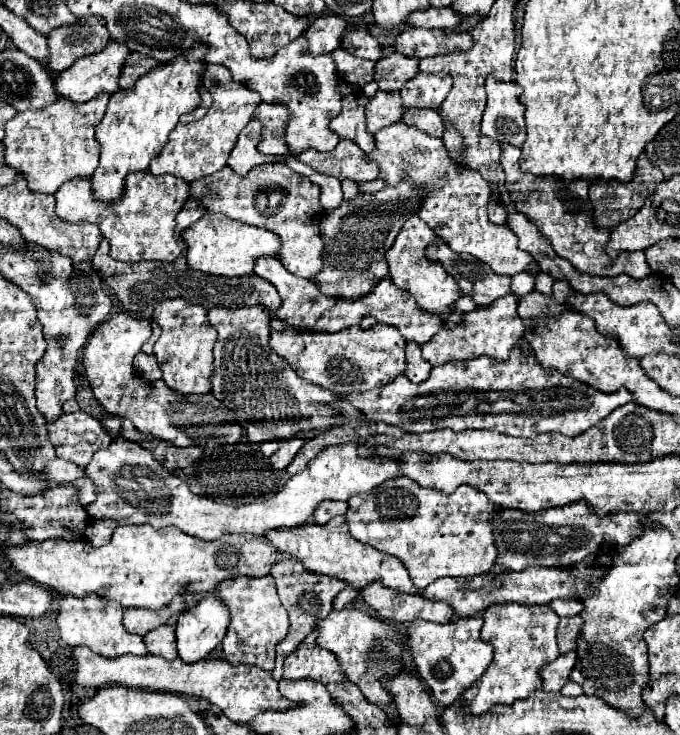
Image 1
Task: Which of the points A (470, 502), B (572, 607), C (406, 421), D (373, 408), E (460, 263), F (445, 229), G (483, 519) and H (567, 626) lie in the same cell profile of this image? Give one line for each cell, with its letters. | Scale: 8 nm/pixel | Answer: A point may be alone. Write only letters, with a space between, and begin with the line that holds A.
A G
B
C D
E
F
H

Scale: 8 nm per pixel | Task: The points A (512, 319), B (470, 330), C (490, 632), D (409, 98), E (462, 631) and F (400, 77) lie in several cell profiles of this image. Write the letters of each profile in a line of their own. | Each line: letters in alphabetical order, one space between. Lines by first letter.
A B
C
D
E
F

